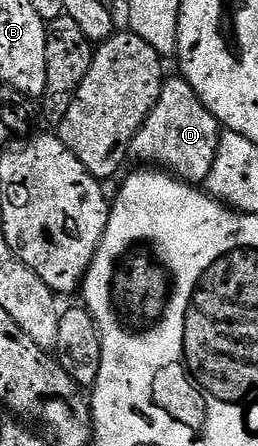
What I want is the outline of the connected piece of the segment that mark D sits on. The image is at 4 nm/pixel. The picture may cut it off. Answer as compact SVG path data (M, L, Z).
M183 77L176 78L166 78L155 109L151 109L139 133L135 133L131 155L134 160L142 159L145 162L142 164L156 165L186 183L201 185L208 180L213 168L223 128L203 105L203 101L188 81Z

